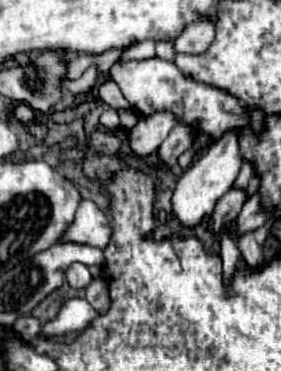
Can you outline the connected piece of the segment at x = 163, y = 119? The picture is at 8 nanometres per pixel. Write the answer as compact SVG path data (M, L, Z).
M169 111L139 117L137 125L129 131L129 147L137 157L151 155L175 127L175 115Z

